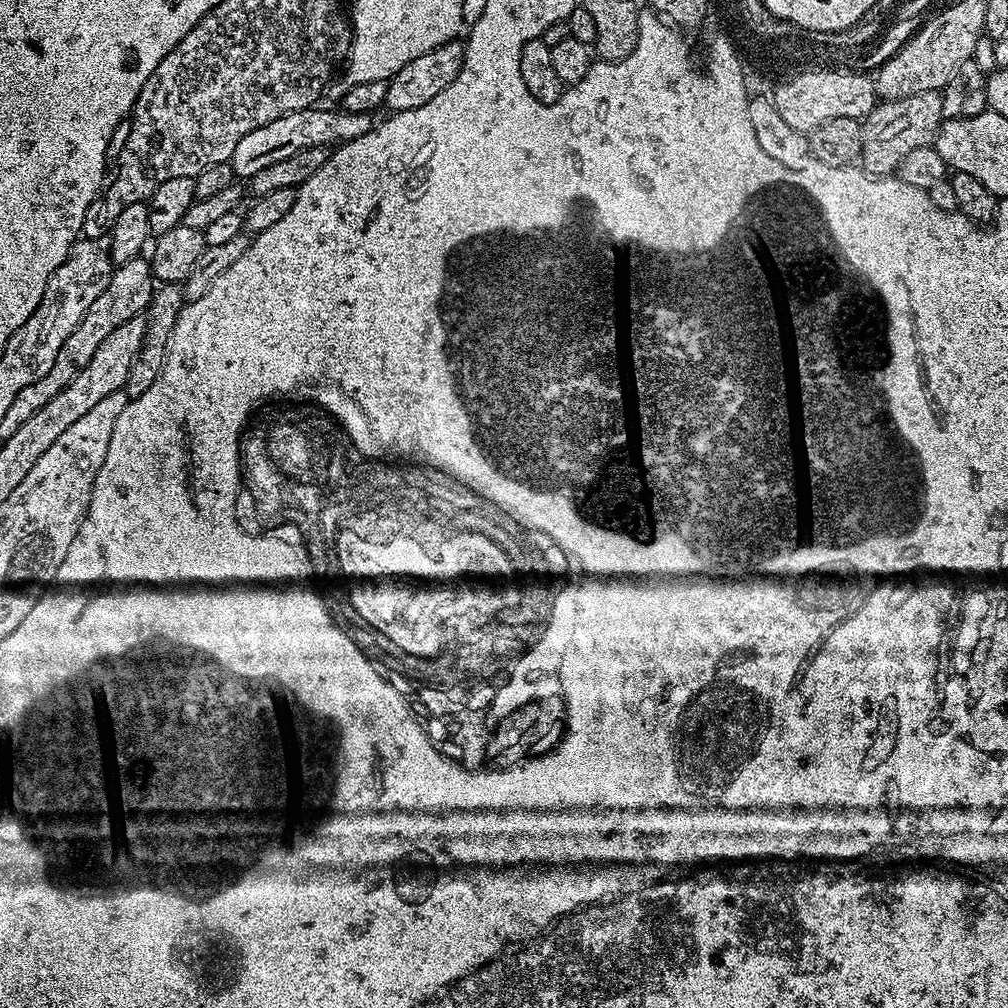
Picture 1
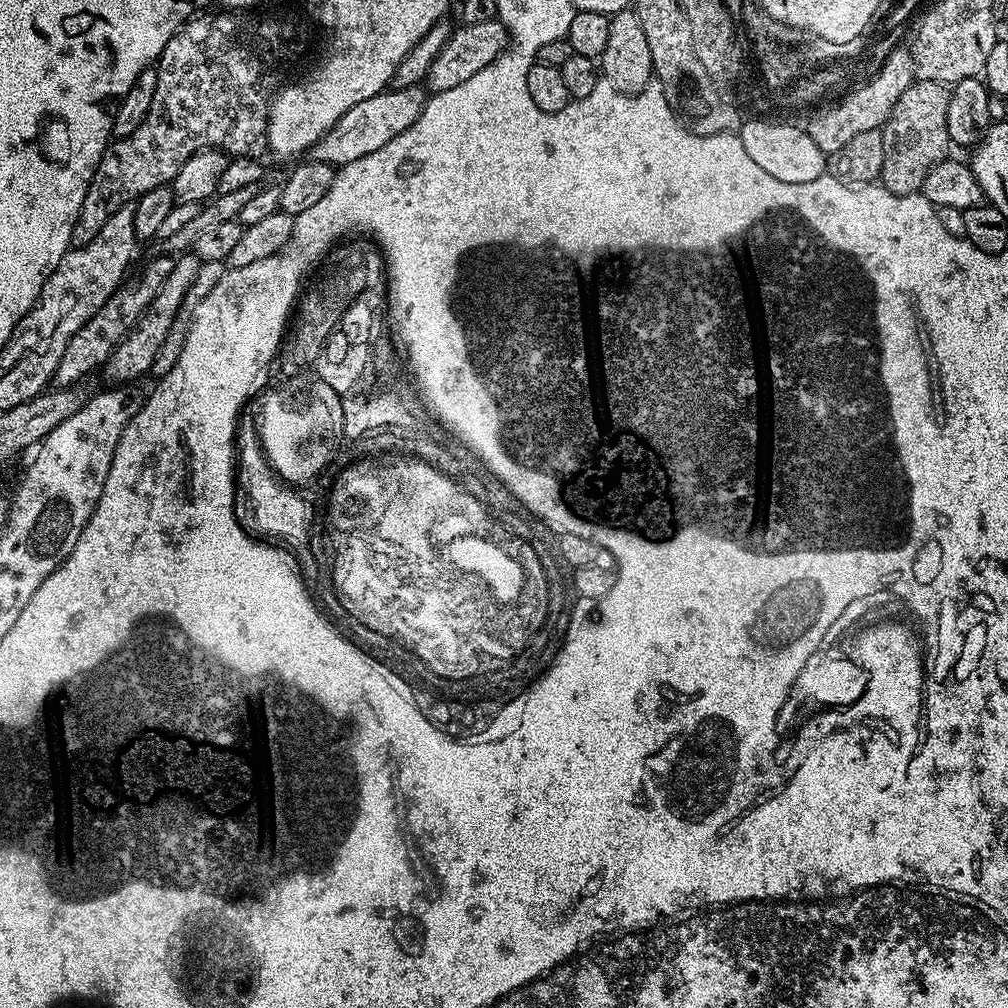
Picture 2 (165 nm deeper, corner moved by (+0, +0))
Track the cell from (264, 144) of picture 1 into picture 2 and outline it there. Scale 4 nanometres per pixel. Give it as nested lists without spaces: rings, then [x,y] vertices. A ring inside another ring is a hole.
[[[392,88],[374,94],[374,98],[366,98],[366,102],[358,102],[358,106],[350,106],[350,110],[312,144],[311,159],[321,164],[343,166],[366,154],[374,154],[374,150],[386,146],[390,138],[402,134],[402,130],[416,121],[422,107],[422,96],[418,93],[410,88]]]

